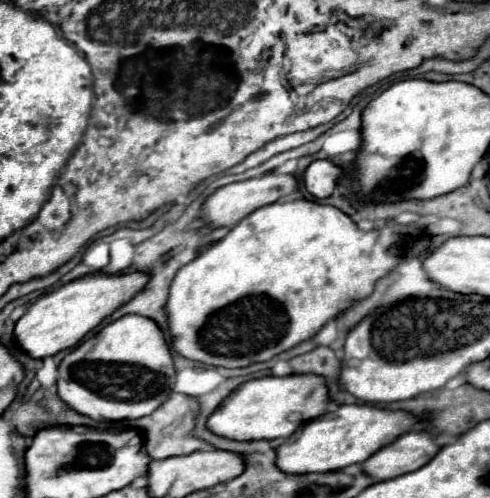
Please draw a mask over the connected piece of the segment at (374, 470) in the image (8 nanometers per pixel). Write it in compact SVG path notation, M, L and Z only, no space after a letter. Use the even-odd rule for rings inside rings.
M407 432L371 454L361 464L361 470L373 482L391 480L425 466L437 454L437 450L439 446L435 444L433 436L429 436L429 432Z

